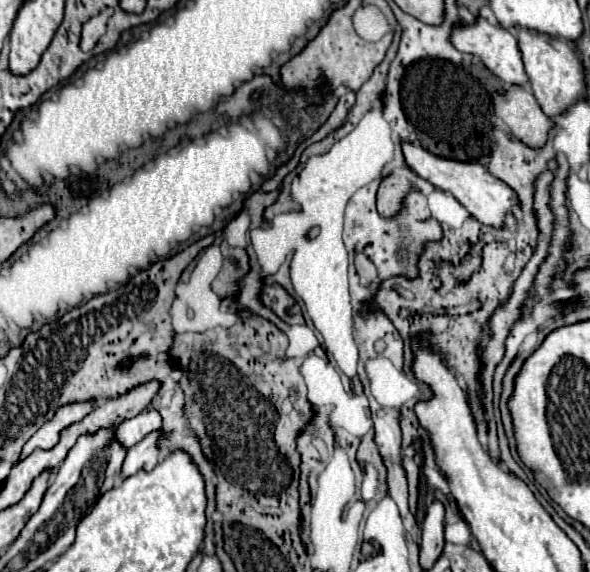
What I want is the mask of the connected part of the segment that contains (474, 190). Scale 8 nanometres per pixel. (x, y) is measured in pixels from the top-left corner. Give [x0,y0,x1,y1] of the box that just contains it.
[403,142,521,228]

